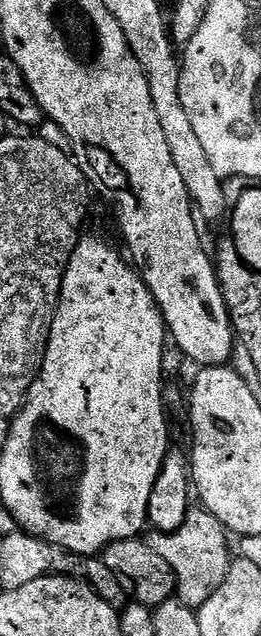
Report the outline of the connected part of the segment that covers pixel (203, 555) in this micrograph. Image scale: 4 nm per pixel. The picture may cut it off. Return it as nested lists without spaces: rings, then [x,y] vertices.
[[[191,508],[187,512],[184,524],[176,531],[171,534],[154,532],[151,535],[148,538],[150,546],[156,552],[160,552],[164,560],[168,560],[174,573],[177,601],[195,608],[202,606],[228,576],[232,554],[229,542],[231,539],[226,527],[204,508]]]

